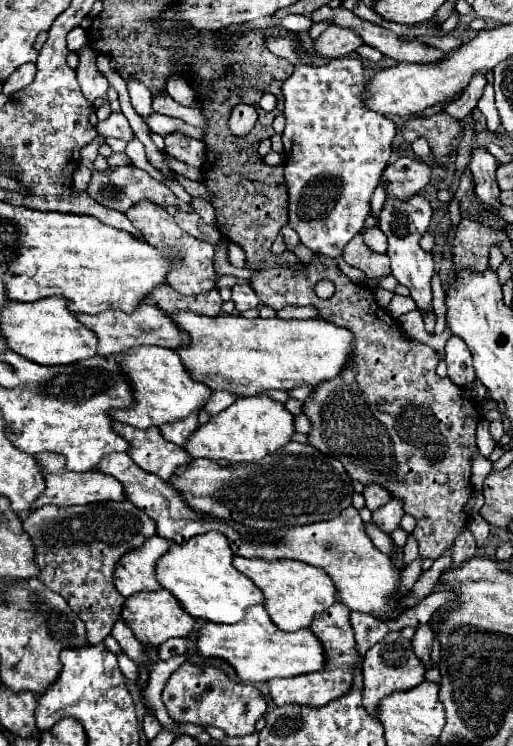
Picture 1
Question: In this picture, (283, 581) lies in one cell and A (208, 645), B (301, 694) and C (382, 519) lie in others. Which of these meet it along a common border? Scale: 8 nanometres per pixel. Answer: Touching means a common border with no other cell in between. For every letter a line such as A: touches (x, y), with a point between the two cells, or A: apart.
A: touches (277, 626)
B: touches (319, 612)
C: apart

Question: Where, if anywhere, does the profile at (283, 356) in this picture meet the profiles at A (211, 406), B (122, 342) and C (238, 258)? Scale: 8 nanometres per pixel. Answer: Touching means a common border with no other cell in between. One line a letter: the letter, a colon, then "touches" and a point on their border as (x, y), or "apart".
A: touches (226, 391)
B: touches (182, 330)
C: apart

